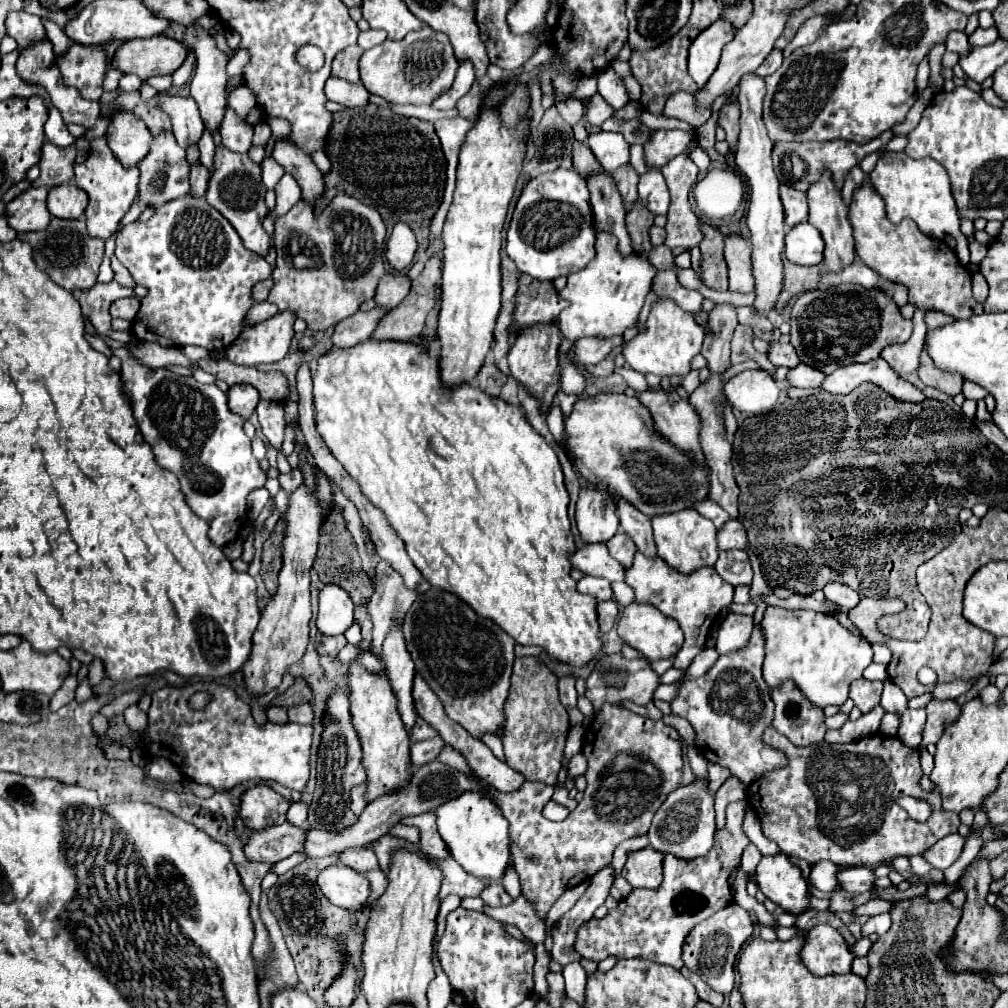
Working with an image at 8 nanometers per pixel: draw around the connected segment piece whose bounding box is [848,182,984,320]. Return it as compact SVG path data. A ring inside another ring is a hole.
M868 182L854 192L848 218L854 218L854 240L858 258L882 278L908 288L908 304L920 310L938 310L952 318L970 318L984 312L984 306L972 296L972 274L960 264L954 250L938 238L928 238L916 222L904 220L892 224L886 218L882 198Z

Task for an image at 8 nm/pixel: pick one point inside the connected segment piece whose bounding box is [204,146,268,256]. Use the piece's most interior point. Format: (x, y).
(236, 189)

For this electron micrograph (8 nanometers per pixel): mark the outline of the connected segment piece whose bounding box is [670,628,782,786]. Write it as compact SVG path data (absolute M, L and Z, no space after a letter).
M756 628L746 648L720 656L714 668L708 670L702 678L686 680L678 696L670 702L672 714L686 718L694 726L698 734L698 740L696 740L698 750L706 756L706 760L728 768L732 776L740 778L740 782L744 782L746 786L756 782L764 772L778 768L782 760L782 754L778 750L762 742L764 730L770 728L774 720L774 702L770 698L770 686L762 678L762 662L764 662L764 638L762 638L760 628Z

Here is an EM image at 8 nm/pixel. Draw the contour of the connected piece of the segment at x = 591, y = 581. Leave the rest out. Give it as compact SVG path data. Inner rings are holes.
M584 576L578 582L578 592L580 594L590 594L598 600L610 600L612 598L612 586L608 580L604 578L592 578L592 576Z

